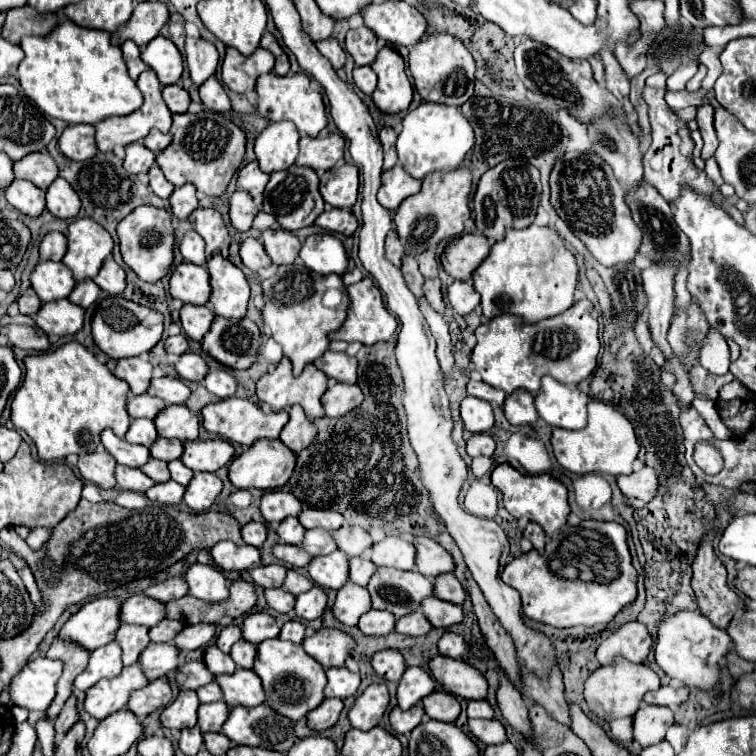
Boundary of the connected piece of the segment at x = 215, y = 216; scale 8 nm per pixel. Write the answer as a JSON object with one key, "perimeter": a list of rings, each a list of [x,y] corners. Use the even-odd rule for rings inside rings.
{"perimeter":[[[197,208],[193,212],[193,220],[195,220],[195,230],[197,234],[205,240],[205,254],[207,258],[213,256],[215,252],[221,252],[223,256],[227,256],[227,246],[229,246],[229,234],[225,228],[225,222],[221,218],[221,214],[213,208]]]}

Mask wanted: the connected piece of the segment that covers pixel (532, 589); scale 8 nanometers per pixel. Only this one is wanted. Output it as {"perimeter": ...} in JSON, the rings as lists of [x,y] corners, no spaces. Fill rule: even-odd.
{"perimeter":[[[583,520],[579,526],[565,526],[547,540],[545,554],[531,550],[519,558],[513,558],[513,562],[505,566],[501,578],[521,594],[523,614],[527,618],[549,624],[553,628],[607,624],[623,606],[635,602],[637,598],[637,570],[631,566],[627,532],[617,522]]]}

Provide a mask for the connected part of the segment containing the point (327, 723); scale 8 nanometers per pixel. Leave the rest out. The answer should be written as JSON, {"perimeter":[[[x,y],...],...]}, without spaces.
{"perimeter":[[[325,698],[315,710],[309,712],[307,726],[313,732],[323,732],[323,730],[331,728],[339,720],[341,710],[343,710],[343,702],[341,700],[337,700],[337,698]]]}

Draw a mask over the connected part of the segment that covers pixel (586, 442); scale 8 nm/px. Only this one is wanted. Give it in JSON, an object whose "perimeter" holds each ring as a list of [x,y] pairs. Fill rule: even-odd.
{"perimeter":[[[597,400],[589,402],[589,424],[583,430],[575,432],[553,428],[551,446],[557,462],[575,474],[591,474],[591,472],[613,474],[613,476],[631,474],[633,460],[637,458],[639,452],[639,444],[631,422],[609,404]]]}

